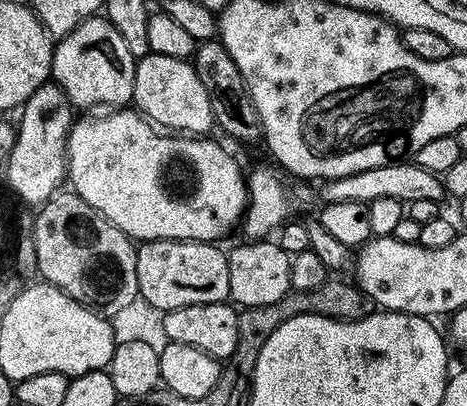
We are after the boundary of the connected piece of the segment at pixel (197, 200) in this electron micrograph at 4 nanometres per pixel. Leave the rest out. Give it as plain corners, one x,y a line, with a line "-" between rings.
119,107
114,111
107,111
104,117
91,118
91,115
83,117
74,122
70,132
67,134
67,177
70,188
89,207
93,207
105,219
109,219
121,231
125,231
128,237
136,242
144,241
205,241
208,243
218,242
218,237
223,237
231,228
240,224
241,218
247,208
247,182
244,170
239,170
239,165
207,135
176,135
171,131
160,131
145,116
131,107

